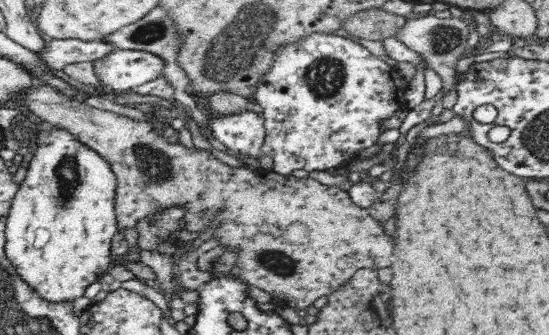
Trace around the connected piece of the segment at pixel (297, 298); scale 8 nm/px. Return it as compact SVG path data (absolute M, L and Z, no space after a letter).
M42 83L28 86L28 88L30 88L30 91L24 93L22 99L38 115L38 119L42 117L44 121L48 121L52 125L58 125L58 130L64 130L64 132L76 136L81 144L94 149L112 167L113 173L117 178L115 218L120 234L124 234L125 230L135 229L140 221L146 221L151 226L152 214L156 213L156 209L160 209L160 205L172 205L172 201L188 201L188 209L192 209L192 213L188 213L188 233L196 233L198 236L201 236L210 229L212 231L212 238L218 240L218 247L224 248L224 252L234 251L236 255L239 255L235 268L238 269L240 279L252 287L258 287L258 289L270 293L273 297L272 301L275 304L291 308L298 307L299 309L305 309L312 305L313 301L327 296L330 292L336 291L336 289L340 289L359 269L384 269L384 267L388 267L392 263L394 235L388 235L384 228L384 223L380 223L374 219L368 213L367 208L354 205L347 192L339 186L320 184L308 176L298 179L298 177L292 177L292 175L281 175L270 170L255 169L254 171L243 165L240 167L230 167L230 165L226 165L226 163L215 159L212 156L212 152L208 152L208 150L196 149L196 147L190 150L186 145L170 145L170 142L166 138L158 137L158 134L154 132L153 118L146 119L146 121L135 121L124 115L102 111L102 109L94 109L94 107L85 105L84 102L69 101L60 91L56 91L54 87L43 85Z

